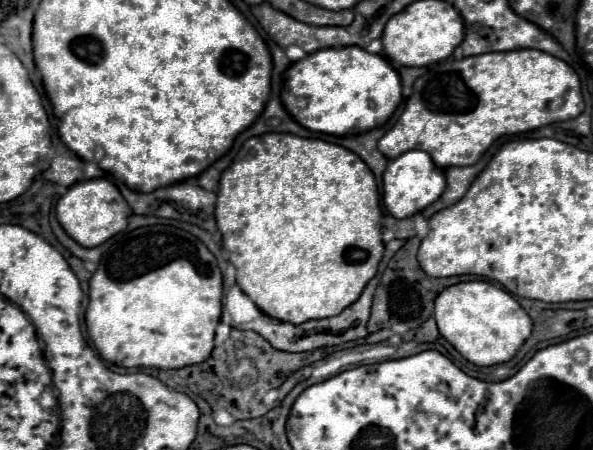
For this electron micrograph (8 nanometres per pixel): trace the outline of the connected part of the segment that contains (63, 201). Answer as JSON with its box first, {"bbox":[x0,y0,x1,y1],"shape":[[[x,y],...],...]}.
{"bbox":[57,178,131,248],"shape":[[[93,178],[93,180],[81,180],[73,184],[65,196],[59,198],[57,206],[57,220],[63,226],[63,230],[81,246],[93,248],[109,240],[111,236],[123,232],[127,228],[127,218],[131,214],[129,204],[121,196],[121,192],[115,188],[113,182],[107,178]]]}

